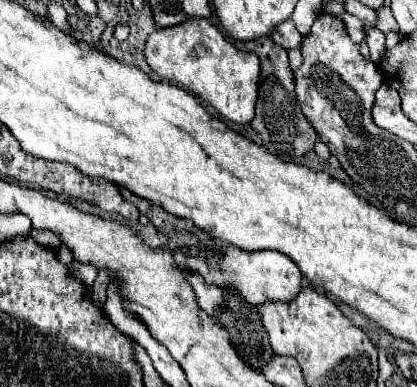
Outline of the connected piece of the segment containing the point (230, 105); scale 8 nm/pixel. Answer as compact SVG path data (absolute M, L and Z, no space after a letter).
M192 17L180 25L154 31L146 41L144 55L156 75L196 93L202 101L210 103L224 121L248 125L254 119L260 59L254 53L238 51L210 19Z

